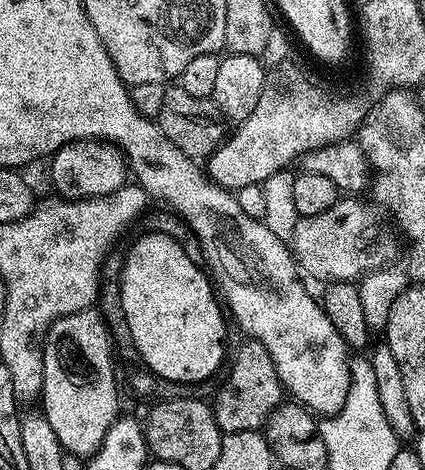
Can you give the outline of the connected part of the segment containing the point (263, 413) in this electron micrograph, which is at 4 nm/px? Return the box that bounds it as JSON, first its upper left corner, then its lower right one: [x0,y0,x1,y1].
[214,338,286,433]

